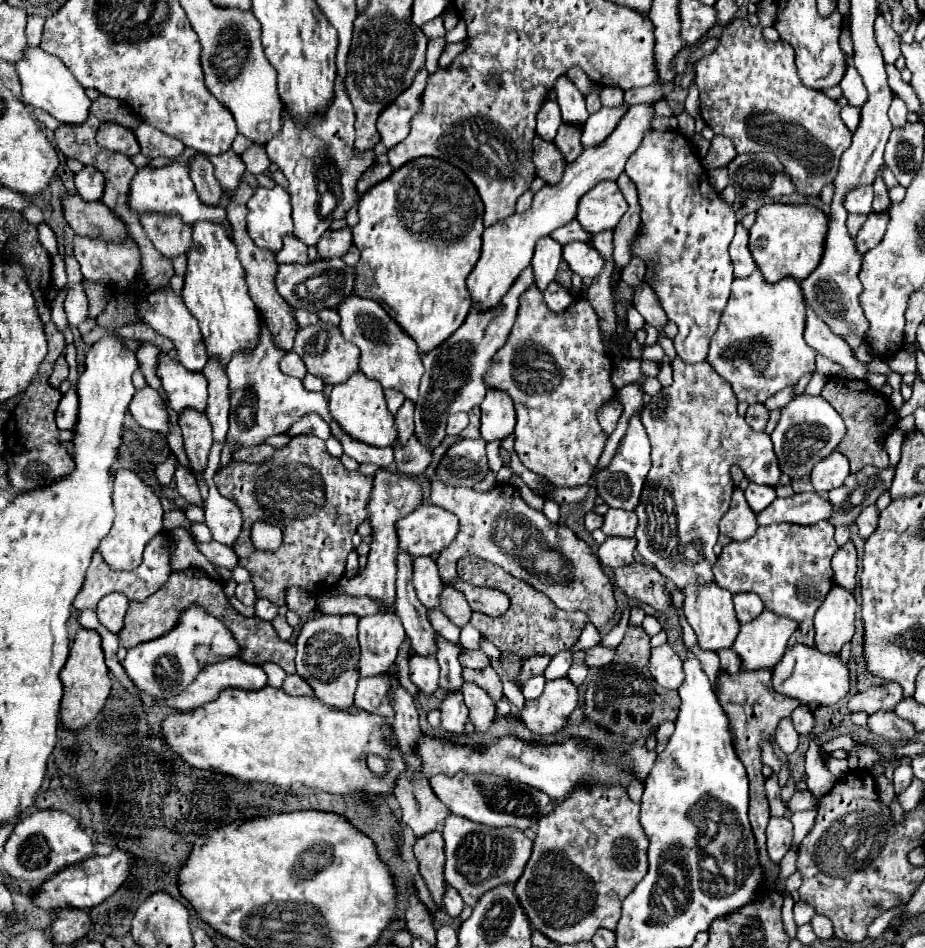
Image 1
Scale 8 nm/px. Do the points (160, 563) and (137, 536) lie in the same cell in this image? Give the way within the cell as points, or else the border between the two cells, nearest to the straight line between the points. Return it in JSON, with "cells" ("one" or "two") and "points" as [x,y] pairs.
{"cells":"two","points":[[97,551],[110,565],[111,569],[119,571],[133,570],[142,564],[143,553],[149,541],[153,540],[163,530]]}

